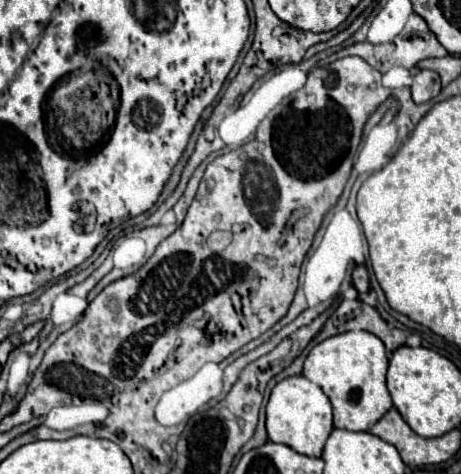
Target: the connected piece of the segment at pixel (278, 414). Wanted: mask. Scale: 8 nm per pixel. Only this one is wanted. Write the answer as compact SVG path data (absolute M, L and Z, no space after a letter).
M304 375L286 377L284 381L276 383L276 387L270 393L270 399L266 405L266 429L268 429L270 441L284 443L308 457L320 457L324 443L330 431L334 429L332 403L324 395L324 391L312 381L308 381Z

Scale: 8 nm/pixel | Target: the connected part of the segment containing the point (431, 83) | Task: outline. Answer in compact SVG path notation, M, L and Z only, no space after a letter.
M422 69L414 75L414 83L412 83L412 99L414 103L426 103L430 99L434 99L442 89L440 77L438 73L430 71L430 69Z

